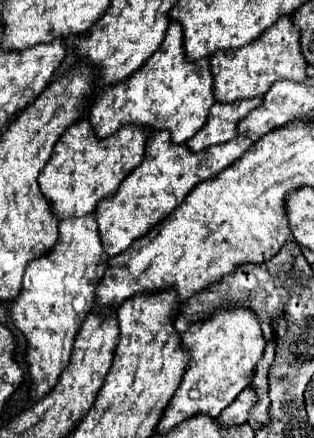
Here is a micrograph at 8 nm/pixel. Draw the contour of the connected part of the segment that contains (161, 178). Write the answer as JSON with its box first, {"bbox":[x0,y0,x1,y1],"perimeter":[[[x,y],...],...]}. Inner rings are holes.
{"bbox":[94,131,252,257],"perimeter":[[[152,131],[146,139],[144,161],[128,173],[128,177],[120,183],[116,195],[100,201],[98,209],[94,211],[102,247],[108,257],[120,255],[136,239],[146,235],[154,225],[166,219],[198,183],[216,177],[238,157],[242,157],[250,145],[252,141],[248,137],[234,137],[228,143],[212,145],[202,153],[192,153],[186,145],[172,143],[168,131]]]}

